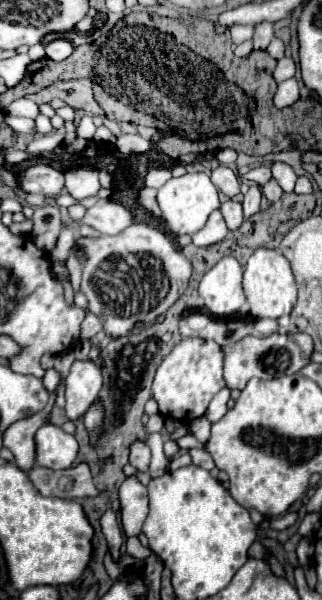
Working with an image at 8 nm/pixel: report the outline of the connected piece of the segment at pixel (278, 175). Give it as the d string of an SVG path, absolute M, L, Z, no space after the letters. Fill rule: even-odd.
M274 162L272 164L272 174L274 174L274 180L282 186L284 192L292 192L294 190L294 184L296 184L296 174L292 170L292 166L284 164L284 162Z

